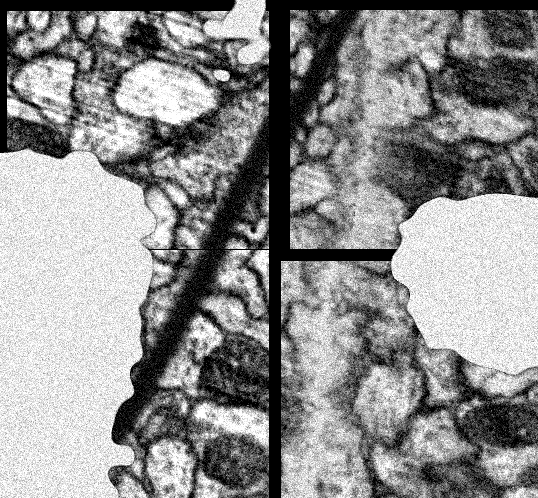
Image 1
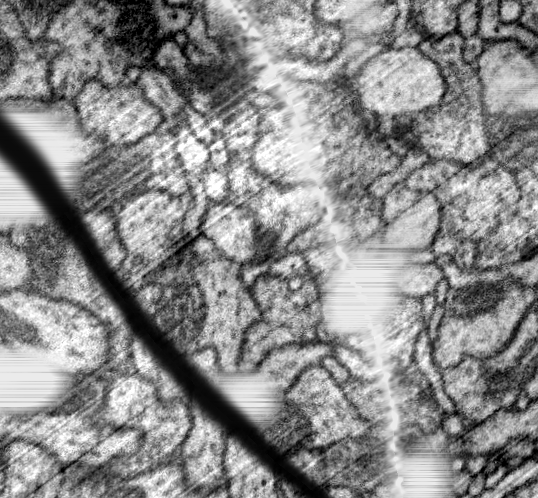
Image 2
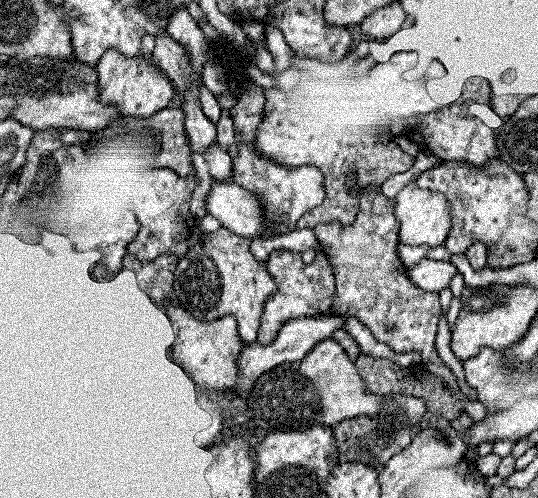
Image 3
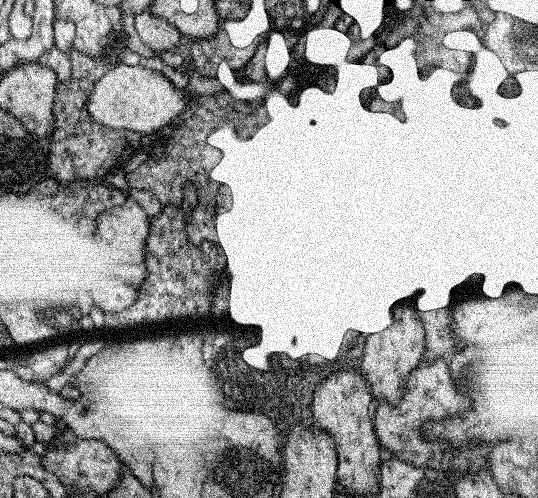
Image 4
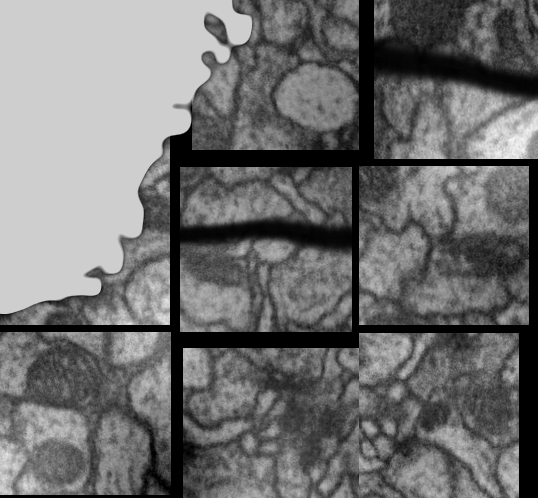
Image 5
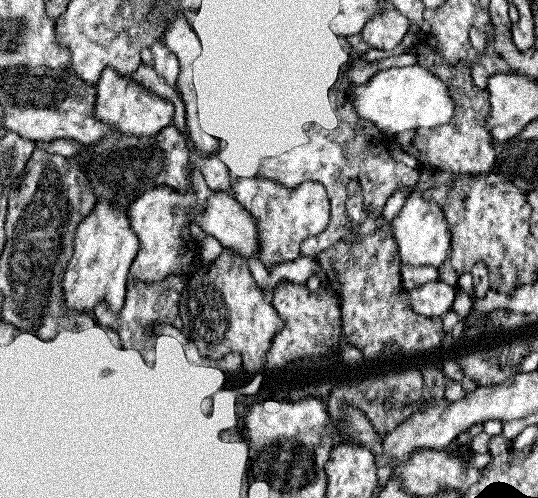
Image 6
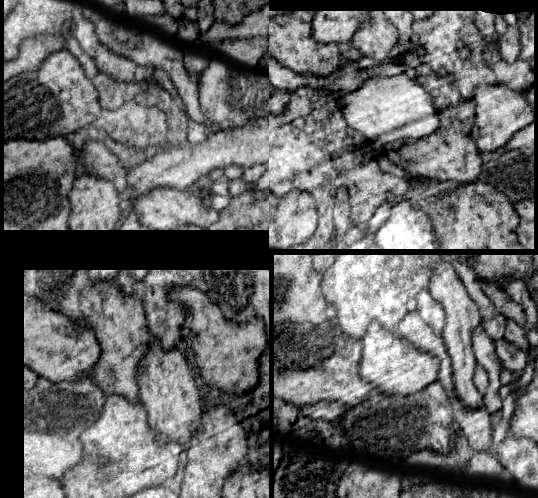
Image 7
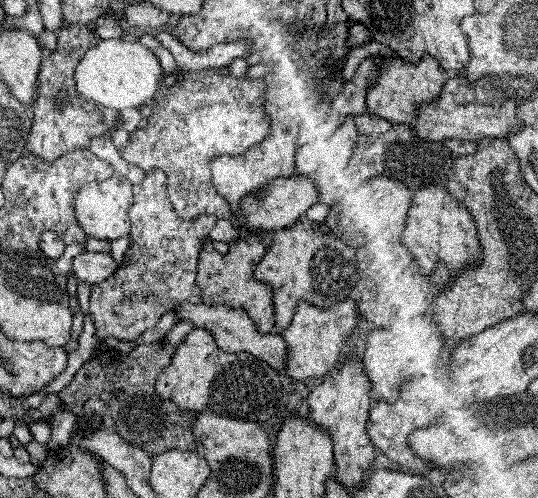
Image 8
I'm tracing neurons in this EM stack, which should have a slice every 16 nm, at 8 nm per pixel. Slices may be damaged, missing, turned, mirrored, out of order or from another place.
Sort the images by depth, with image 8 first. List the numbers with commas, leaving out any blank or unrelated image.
8, 5, 2, 3, 4, 1, 6, 7

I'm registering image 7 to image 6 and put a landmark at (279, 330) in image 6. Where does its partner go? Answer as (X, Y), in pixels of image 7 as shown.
(13, 7)

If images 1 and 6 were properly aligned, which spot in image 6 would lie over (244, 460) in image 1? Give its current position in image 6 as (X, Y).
(278, 464)

